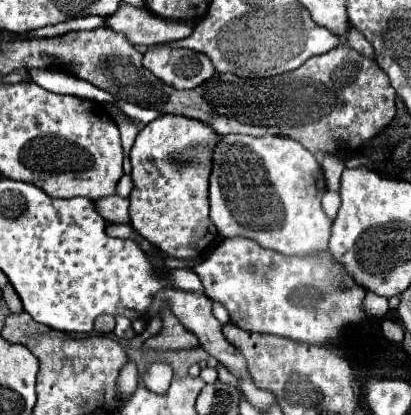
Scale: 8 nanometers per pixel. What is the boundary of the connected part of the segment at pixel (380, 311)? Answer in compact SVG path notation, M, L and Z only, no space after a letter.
M366 291L366 297L362 301L362 309L370 315L370 317L376 317L376 319L382 319L386 317L388 313L388 299L372 293L372 291Z

